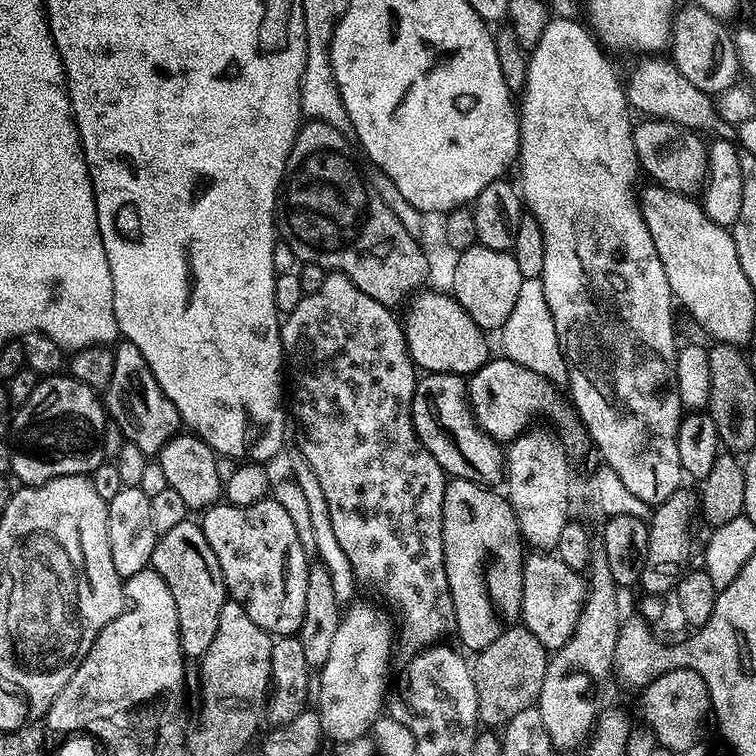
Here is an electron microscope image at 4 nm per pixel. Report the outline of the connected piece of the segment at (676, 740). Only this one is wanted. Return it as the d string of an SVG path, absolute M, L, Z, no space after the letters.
M679 666L667 670L669 672L661 671L656 679L643 685L640 716L646 727L655 734L659 747L668 748L674 754L682 754L701 743L700 731L704 728L704 719L709 719L712 703L702 674Z

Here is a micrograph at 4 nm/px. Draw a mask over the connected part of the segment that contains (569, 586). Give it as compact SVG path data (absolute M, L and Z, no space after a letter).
M532 550L529 553L529 556L527 553L522 560L522 590L520 591L522 624L530 630L530 634L534 634L534 638L538 638L538 642L542 642L544 648L555 650L565 644L580 617L581 606L584 605L586 580L581 573L566 566L566 562L562 562L555 554L549 554L544 550Z

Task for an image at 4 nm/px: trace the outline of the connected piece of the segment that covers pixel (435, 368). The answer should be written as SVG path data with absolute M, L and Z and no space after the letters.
M417 291L407 301L408 313L402 316L404 337L413 364L425 373L449 372L465 378L471 376L490 359L489 337L483 328L476 325L474 318L470 318L470 314L462 310L455 296L447 291L444 291L445 293L424 291Z

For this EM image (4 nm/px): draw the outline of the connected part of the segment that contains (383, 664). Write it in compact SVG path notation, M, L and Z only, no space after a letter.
M349 607L341 619L338 634L334 634L330 658L326 658L324 667L318 672L321 730L328 740L336 740L337 745L371 733L386 704L394 655L393 629L391 632L388 628L380 628L380 616L374 609L356 607Z

